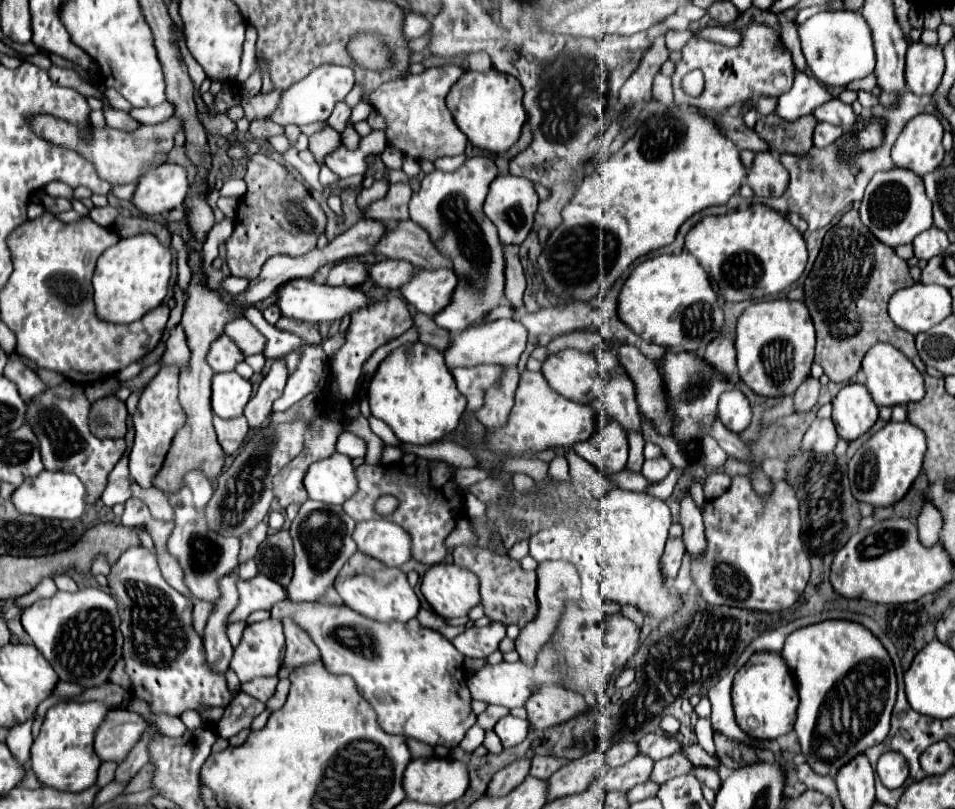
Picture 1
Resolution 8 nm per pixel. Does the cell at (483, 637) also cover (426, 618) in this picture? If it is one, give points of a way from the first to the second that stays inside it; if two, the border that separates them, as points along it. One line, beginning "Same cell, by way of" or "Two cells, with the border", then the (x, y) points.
Two cells, with the border (452, 641), (453, 638), (456, 638), (457, 636), (459, 636), (459, 634), (465, 632), (467, 628)

